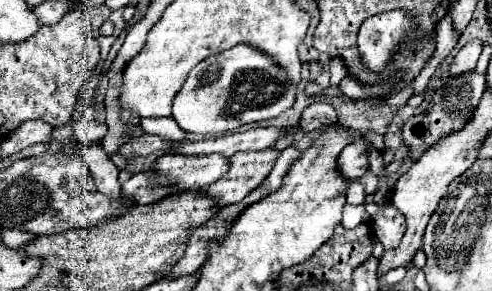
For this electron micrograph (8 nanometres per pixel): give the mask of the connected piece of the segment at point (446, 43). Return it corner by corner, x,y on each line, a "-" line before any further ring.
445,16
439,24
437,24
437,48
433,52
433,56
425,62
421,74
415,78
415,94
423,92
429,78
433,76
435,68
449,56
449,52
457,46
457,40
459,40
459,32
455,30
453,26
453,18
451,16

